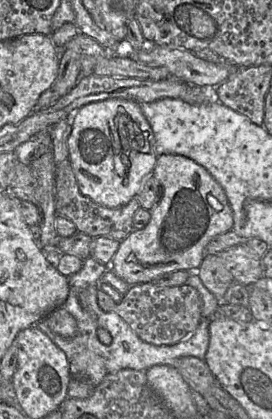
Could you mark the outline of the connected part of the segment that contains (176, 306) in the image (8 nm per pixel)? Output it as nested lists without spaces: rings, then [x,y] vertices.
[[[152,282],[133,285],[120,303],[98,290],[97,299],[102,310],[117,313],[142,341],[153,345],[174,345],[182,341],[196,330],[202,320],[201,296],[187,284],[173,287]]]

